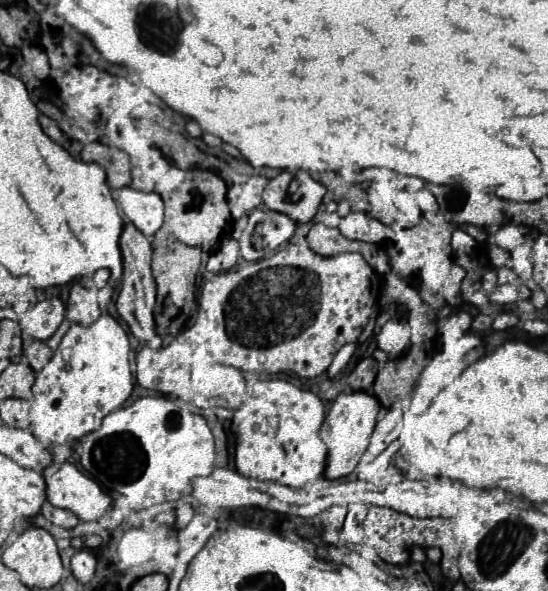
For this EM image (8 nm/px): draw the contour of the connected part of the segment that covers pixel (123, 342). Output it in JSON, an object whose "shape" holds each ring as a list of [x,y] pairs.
{"shape":[[[104,313],[88,329],[72,325],[62,337],[52,359],[36,375],[30,409],[30,433],[46,445],[56,443],[60,447],[60,453],[54,453],[54,461],[66,461],[70,457],[70,453],[66,453],[68,443],[82,439],[90,431],[96,431],[102,419],[130,397],[132,373],[128,357],[128,333],[110,313]]]}

